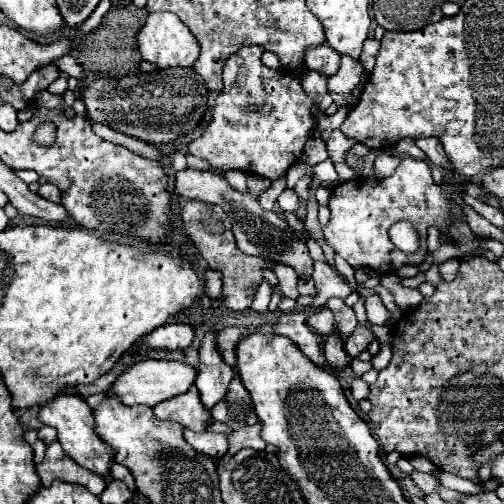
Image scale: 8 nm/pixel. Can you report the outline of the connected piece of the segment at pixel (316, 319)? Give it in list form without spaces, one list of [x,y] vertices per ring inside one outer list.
[[[322,307],[318,313],[310,315],[306,323],[308,323],[308,327],[312,327],[316,333],[326,335],[328,331],[332,331],[336,319],[334,319],[334,313],[332,313],[328,307]]]

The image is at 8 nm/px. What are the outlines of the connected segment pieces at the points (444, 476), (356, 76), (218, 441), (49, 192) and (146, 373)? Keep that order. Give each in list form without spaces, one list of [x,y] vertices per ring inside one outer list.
[[[442,472],[439,481],[444,487],[458,491],[459,493],[478,494],[483,491],[483,484],[476,484],[448,472]]]
[[[342,55],[338,71],[328,79],[328,91],[340,93],[340,95],[350,93],[354,89],[354,85],[360,83],[362,73],[364,73],[364,67],[362,67],[360,59],[352,59],[348,55]]]
[[[184,429],[184,439],[198,451],[214,459],[222,459],[228,453],[228,435],[214,431],[190,431]]]
[[[51,183],[40,185],[40,189],[38,189],[38,195],[41,195],[45,199],[54,203],[61,203],[61,192],[55,185]]]
[[[144,359],[140,363],[134,363],[128,371],[118,377],[118,381],[112,385],[112,391],[120,397],[124,405],[148,405],[154,407],[160,401],[166,401],[170,397],[176,397],[180,393],[186,393],[196,379],[196,369],[184,361],[156,361],[156,359]]]

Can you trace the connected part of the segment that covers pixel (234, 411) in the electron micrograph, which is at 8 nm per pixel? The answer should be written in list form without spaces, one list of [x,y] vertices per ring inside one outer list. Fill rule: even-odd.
[[[238,375],[232,379],[232,383],[228,387],[228,395],[216,407],[212,407],[210,413],[216,421],[228,425],[232,431],[240,429],[240,427],[254,425],[258,421],[254,407],[252,407],[250,393],[240,383]]]

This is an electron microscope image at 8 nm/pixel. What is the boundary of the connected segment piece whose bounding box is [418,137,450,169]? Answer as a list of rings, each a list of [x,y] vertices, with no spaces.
[[[428,137],[428,139],[418,139],[418,147],[426,153],[428,161],[436,167],[444,167],[444,169],[450,169],[450,163],[444,155],[444,149],[442,149],[442,143],[438,137]]]

